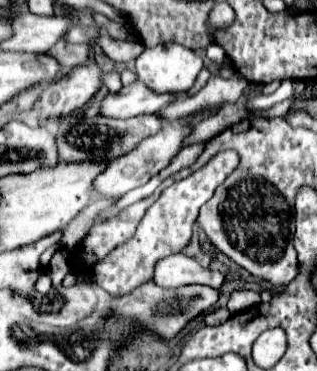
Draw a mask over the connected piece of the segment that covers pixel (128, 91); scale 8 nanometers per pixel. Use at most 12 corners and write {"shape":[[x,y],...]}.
{"shape":[[137,79],[101,101],[119,119],[151,115],[177,99]]}

